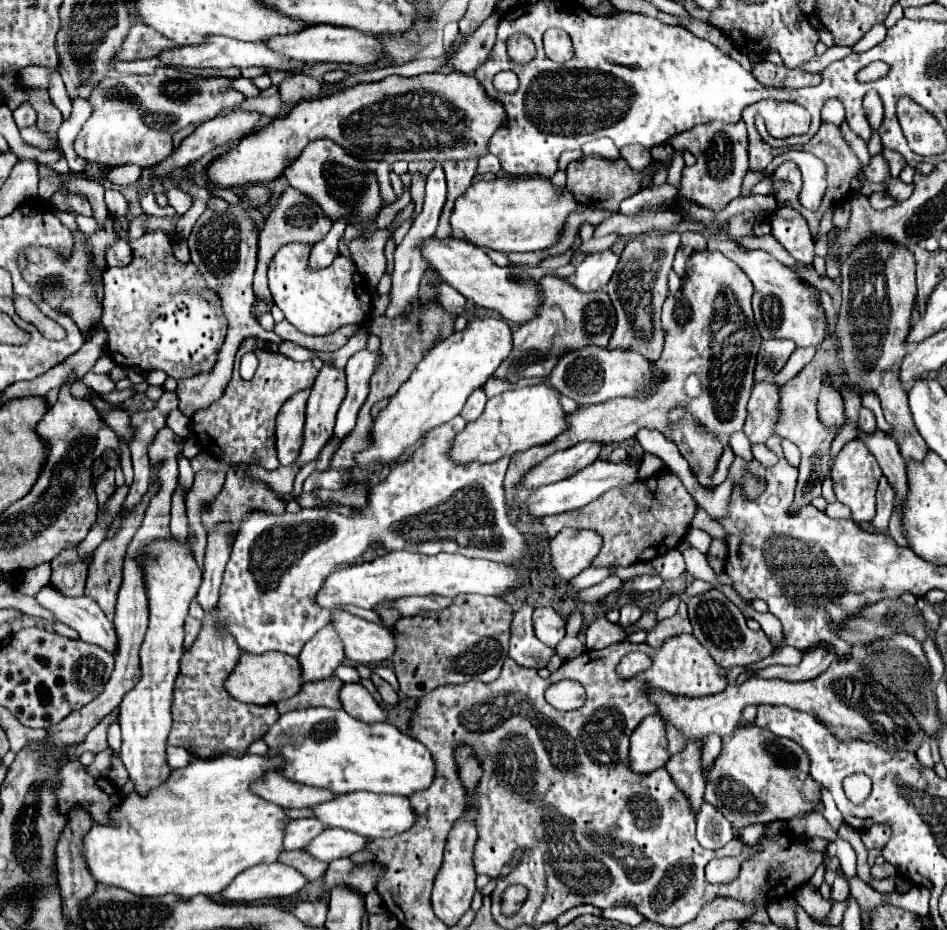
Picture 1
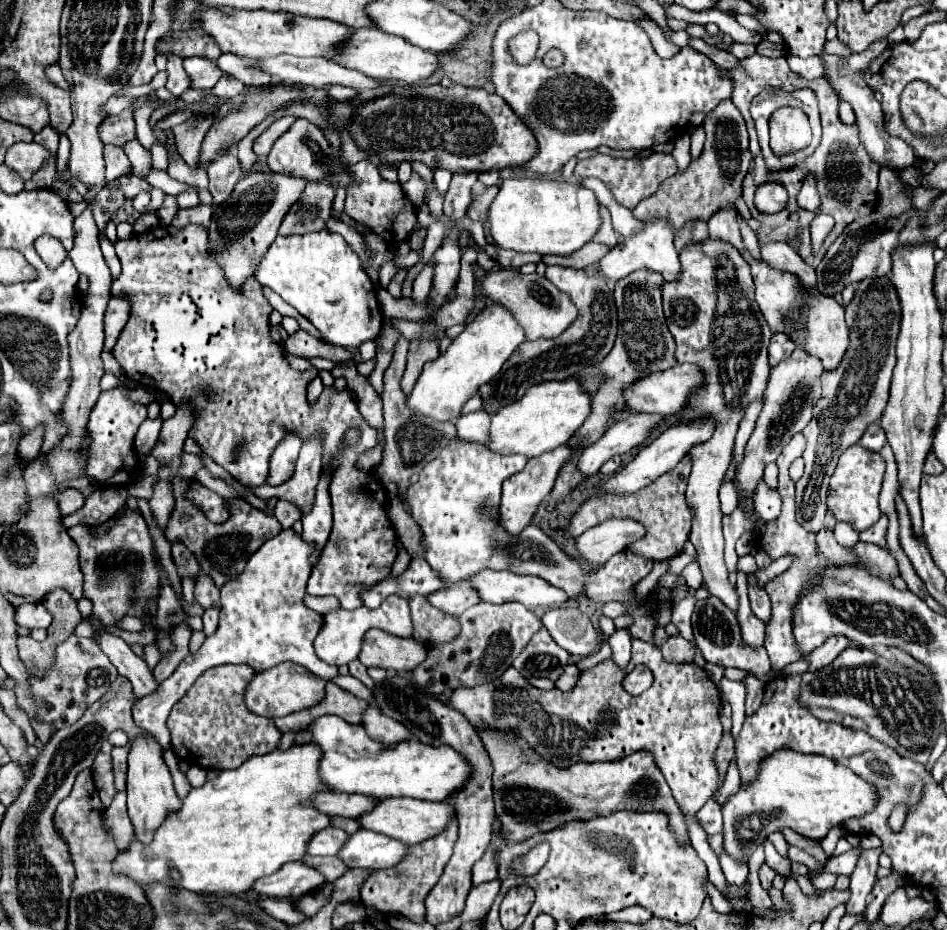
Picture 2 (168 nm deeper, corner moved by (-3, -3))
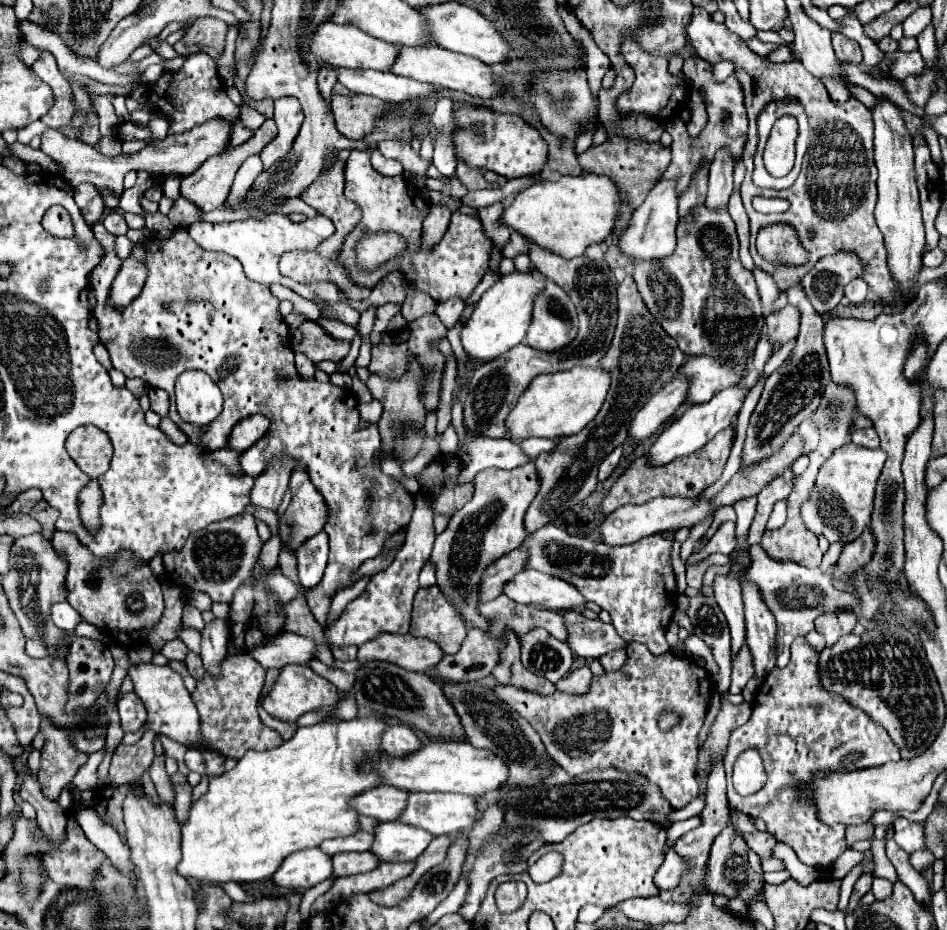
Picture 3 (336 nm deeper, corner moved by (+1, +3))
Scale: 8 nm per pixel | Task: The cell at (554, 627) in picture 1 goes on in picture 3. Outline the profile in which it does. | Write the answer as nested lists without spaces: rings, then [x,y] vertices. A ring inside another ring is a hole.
[[[562,612],[568,628],[568,646],[582,658],[600,658],[608,652],[626,648],[626,642],[616,634],[612,624],[588,620],[580,612]]]

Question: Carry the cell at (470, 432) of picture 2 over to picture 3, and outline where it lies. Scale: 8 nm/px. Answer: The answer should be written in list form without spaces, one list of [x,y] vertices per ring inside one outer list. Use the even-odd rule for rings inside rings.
[[[468,438],[464,450],[470,454],[472,462],[460,472],[460,482],[472,482],[474,476],[486,468],[512,470],[516,466],[524,466],[524,462],[532,462],[532,458],[528,458],[524,450],[520,450],[520,442],[512,442],[508,438]]]

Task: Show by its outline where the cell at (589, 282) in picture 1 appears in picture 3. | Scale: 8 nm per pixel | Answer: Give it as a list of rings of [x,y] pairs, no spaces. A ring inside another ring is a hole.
[[[662,180],[658,182],[644,204],[634,210],[630,228],[620,238],[620,250],[634,260],[650,260],[650,258],[664,258],[670,256],[676,248],[676,224],[678,224],[678,194],[676,182]]]

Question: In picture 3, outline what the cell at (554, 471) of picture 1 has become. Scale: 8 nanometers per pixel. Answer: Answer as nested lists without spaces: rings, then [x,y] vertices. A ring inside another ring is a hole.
[[[674,378],[668,382],[636,412],[628,430],[630,438],[650,438],[684,404],[684,394],[688,394],[688,382],[684,382],[684,378]]]

